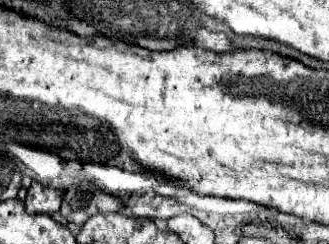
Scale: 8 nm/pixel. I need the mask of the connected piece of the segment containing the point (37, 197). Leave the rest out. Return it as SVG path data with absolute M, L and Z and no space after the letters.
M33 182L27 190L27 198L25 198L25 208L31 214L53 214L59 210L61 204L61 196L63 192L53 188L53 186L43 186L39 182Z

